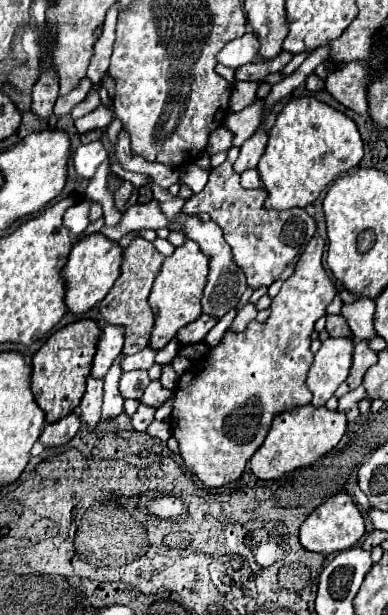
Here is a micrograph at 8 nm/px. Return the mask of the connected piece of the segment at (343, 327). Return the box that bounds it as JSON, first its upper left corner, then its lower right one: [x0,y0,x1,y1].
[326,316,352,338]

